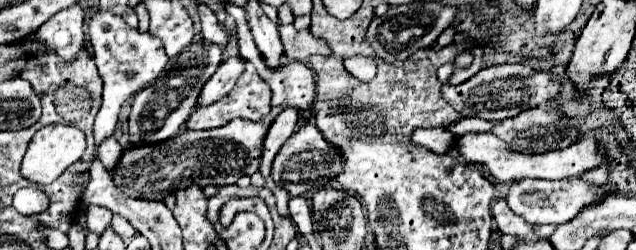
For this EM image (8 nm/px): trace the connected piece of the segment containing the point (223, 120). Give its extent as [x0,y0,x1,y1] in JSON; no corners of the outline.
[186,60,272,130]

